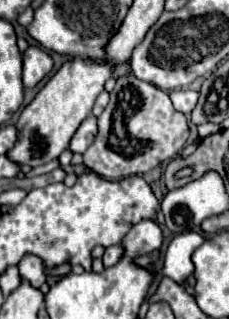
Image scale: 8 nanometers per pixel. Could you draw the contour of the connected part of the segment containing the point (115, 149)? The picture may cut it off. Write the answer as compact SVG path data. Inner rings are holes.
M124 75L116 79L116 87L110 93L110 103L98 117L98 135L84 153L84 165L106 179L142 175L176 157L188 135L188 121L182 113L172 109L172 101L168 101L166 91L152 83L144 83L134 75Z

